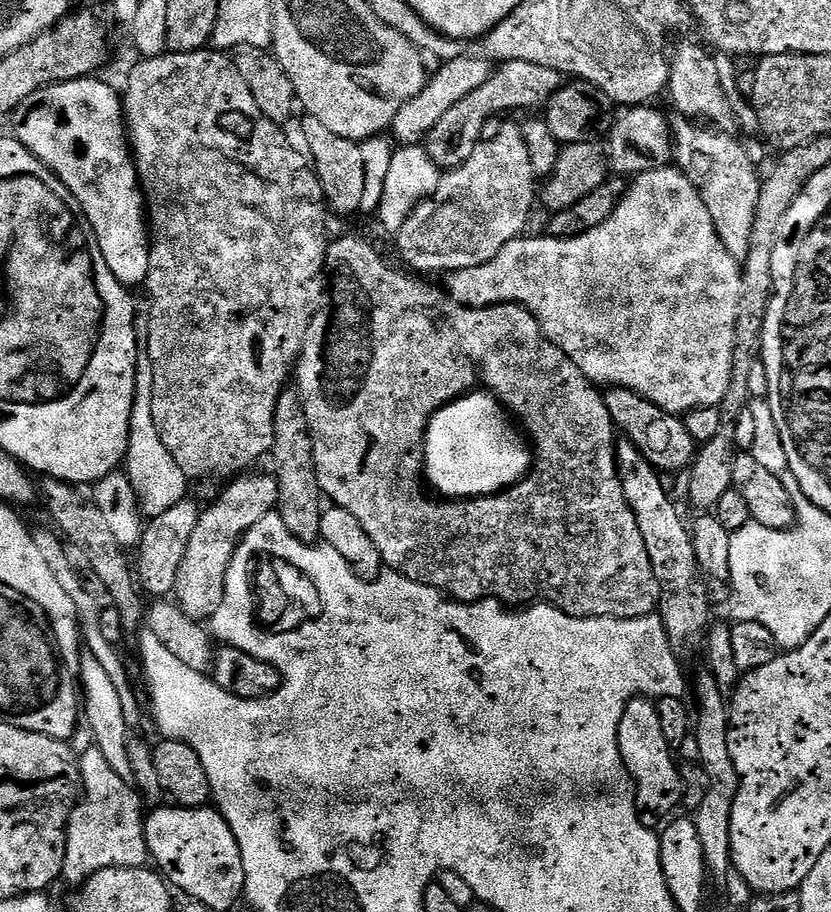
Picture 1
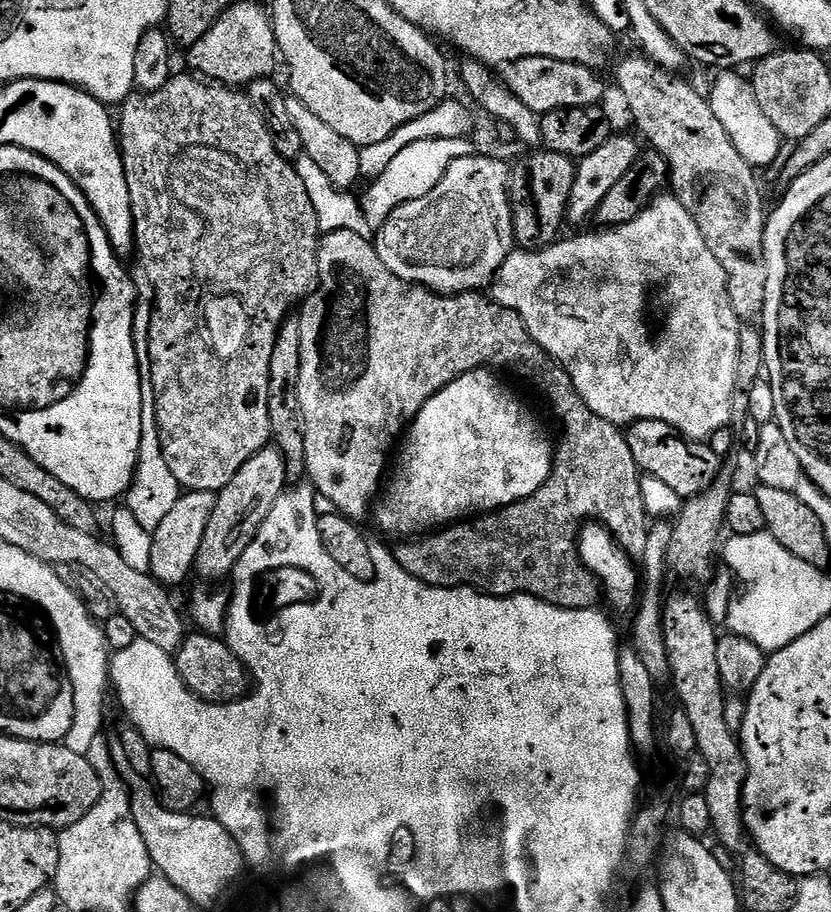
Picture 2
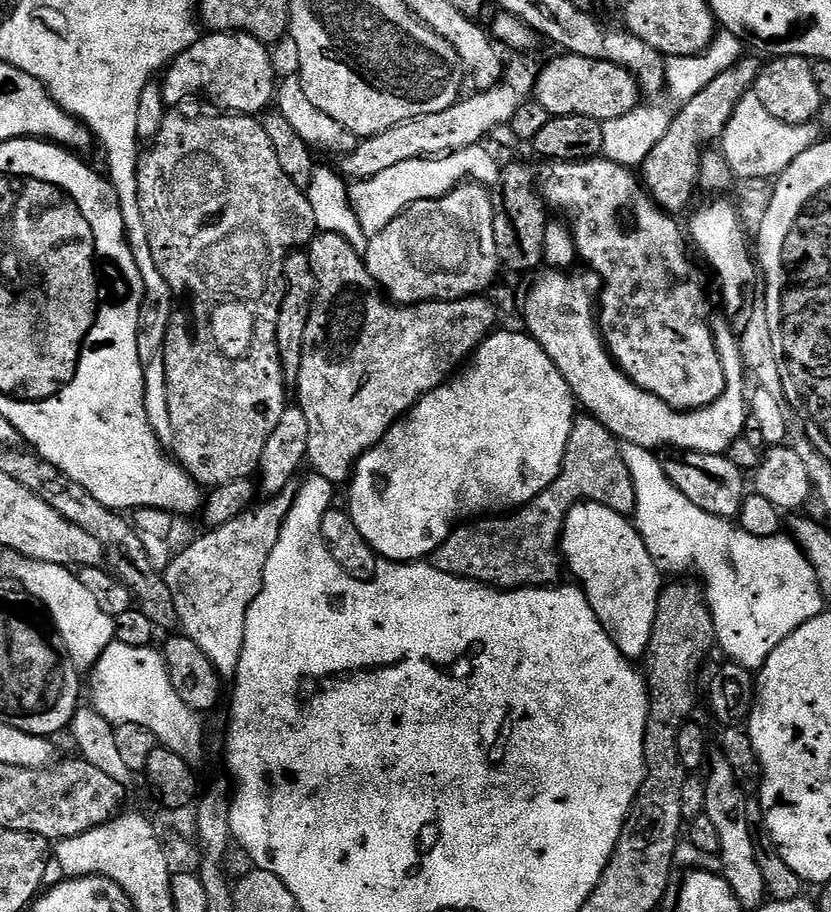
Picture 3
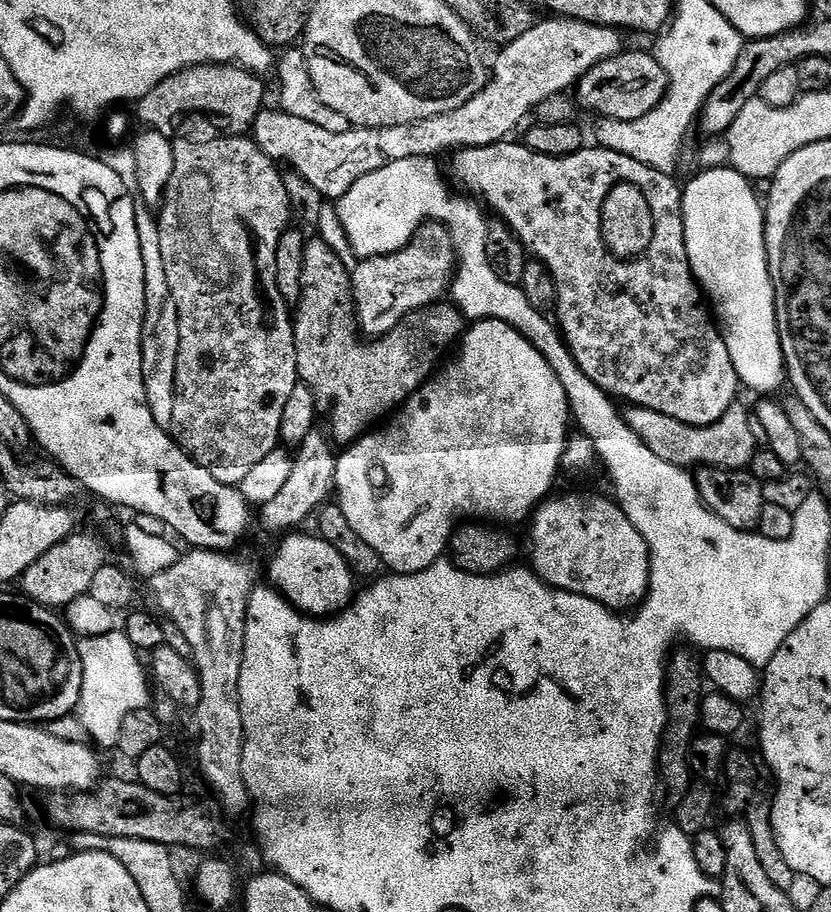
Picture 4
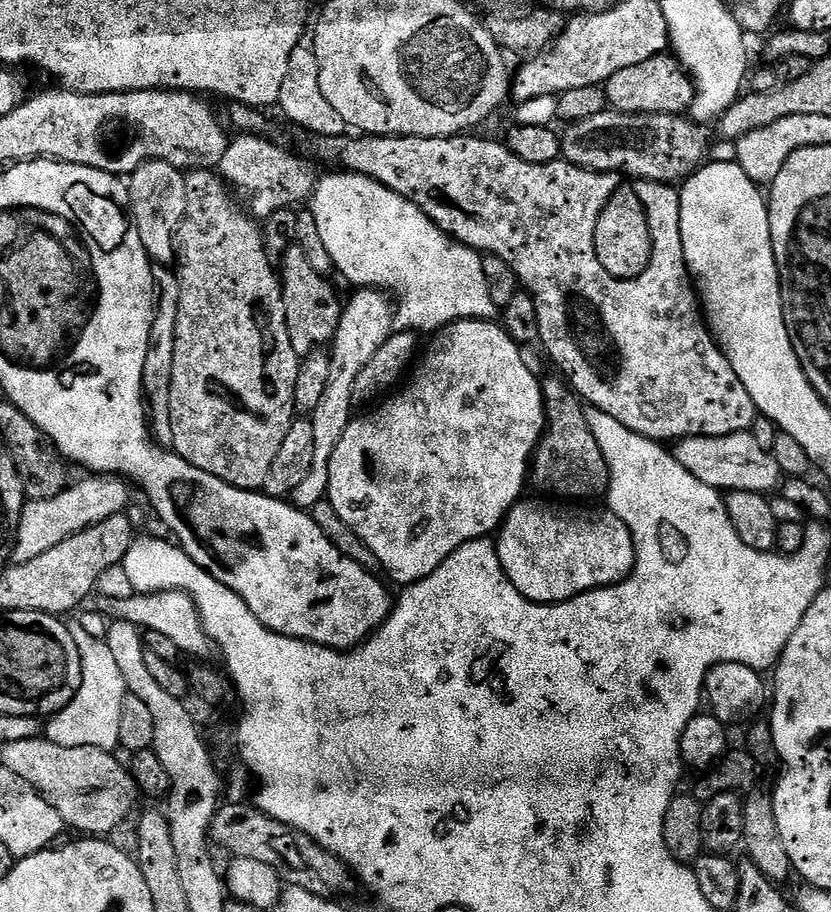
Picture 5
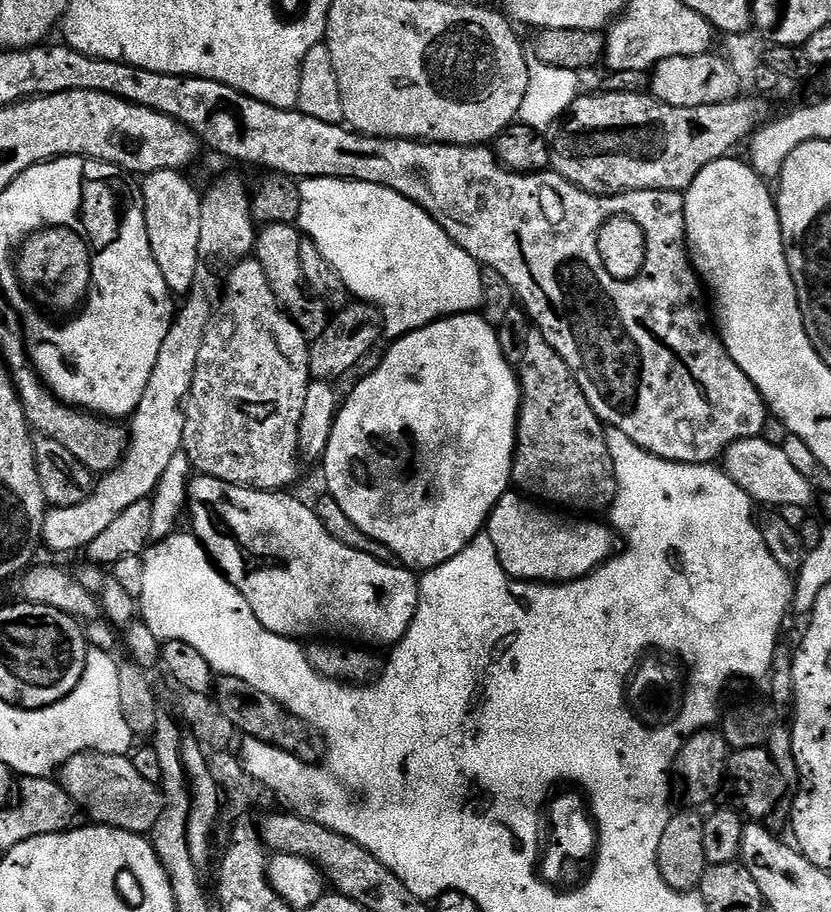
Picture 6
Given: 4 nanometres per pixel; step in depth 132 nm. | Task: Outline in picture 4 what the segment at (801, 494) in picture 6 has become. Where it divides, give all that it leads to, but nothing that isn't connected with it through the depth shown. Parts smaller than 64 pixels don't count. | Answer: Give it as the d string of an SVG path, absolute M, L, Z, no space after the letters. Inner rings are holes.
M743 403L733 404L726 414L718 422L714 422L705 428L695 428L689 424L680 424L676 420L666 418L666 414L658 414L649 408L629 407L626 419L630 430L662 458L662 462L676 464L685 470L695 469L697 466L710 468L739 468L747 469L751 465L754 454L758 451L750 431L750 412L744 409Z

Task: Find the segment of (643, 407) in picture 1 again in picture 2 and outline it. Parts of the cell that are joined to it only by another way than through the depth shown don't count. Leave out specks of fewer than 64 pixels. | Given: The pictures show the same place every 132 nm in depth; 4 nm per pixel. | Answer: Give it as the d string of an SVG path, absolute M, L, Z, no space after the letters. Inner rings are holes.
M639 420L627 425L626 435L630 454L644 476L658 478L682 498L702 494L718 478L722 470L722 457L710 450L707 442L689 440L674 426L657 420Z

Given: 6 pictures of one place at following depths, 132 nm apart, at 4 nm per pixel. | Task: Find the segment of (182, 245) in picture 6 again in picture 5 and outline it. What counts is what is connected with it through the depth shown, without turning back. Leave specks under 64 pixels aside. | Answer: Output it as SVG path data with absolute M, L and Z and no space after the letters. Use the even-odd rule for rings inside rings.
M148 160L127 181L132 219L144 243L144 249L157 265L168 266L173 263L177 251L176 234L188 212L186 176L176 169L175 163L166 160Z

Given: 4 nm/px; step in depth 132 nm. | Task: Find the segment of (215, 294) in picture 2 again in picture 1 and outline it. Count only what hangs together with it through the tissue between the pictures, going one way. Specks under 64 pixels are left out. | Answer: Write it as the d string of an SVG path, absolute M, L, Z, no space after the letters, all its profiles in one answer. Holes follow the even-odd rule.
M201 50L201 51L198 51L198 52L169 52L169 51L167 51L167 52L165 52L165 53L164 53L164 55L163 55L163 56L149 56L149 57L147 57L147 58L144 58L144 59L141 59L141 60L140 60L140 61L139 61L139 62L140 62L140 63L141 63L141 64L136 64L136 65L134 65L134 66L133 66L133 68L132 68L132 73L130 73L130 74L129 74L129 76L128 76L128 89L126 89L126 90L125 90L125 92L122 92L122 103L123 103L123 105L124 105L124 118L125 118L125 121L126 121L126 132L127 132L127 135L128 135L128 136L129 136L129 137L130 137L130 148L131 148L131 151L132 151L132 152L133 152L133 153L134 153L134 159L135 159L135 161L136 161L136 173L137 173L137 174L138 174L138 175L140 175L140 190L141 190L141 192L143 192L143 194L144 194L144 203L145 203L145 205L146 205L146 219L147 219L147 221L148 221L148 223L149 223L149 225L150 225L150 270L149 270L149 271L148 271L148 279L147 279L147 281L146 281L146 289L147 289L147 288L148 288L148 292L149 292L149 294L150 294L150 295L152 295L152 296L153 296L153 300L152 300L152 308L151 308L151 307L149 307L149 308L148 308L148 309L147 309L147 314L148 314L148 330L147 330L147 333L146 333L146 339L148 339L148 364L149 364L149 366L150 366L150 367L152 367L152 388L151 388L151 387L150 387L150 410L151 410L151 411L152 411L152 413L153 413L153 414L154 414L154 426L158 426L158 434L159 434L159 435L160 435L160 437L161 437L161 438L162 438L162 446L166 446L166 450L167 450L167 451L168 451L168 452L169 452L169 453L170 453L170 454L174 454L174 462L178 462L178 466L179 466L179 467L180 467L180 469L181 469L181 470L182 470L182 471L183 471L183 472L184 472L184 474L185 474L185 476L187 476L187 477L189 477L189 478L195 478L195 476L208 476L208 475L210 475L210 474L211 474L211 472L232 472L232 473L231 473L231 474L234 474L234 473L237 473L237 472L238 472L238 471L239 471L239 470L242 470L242 469L245 469L245 468L242 468L242 467L244 467L244 466L245 466L245 465L246 465L246 464L252 464L252 463L254 463L254 462L255 462L255 460L260 460L260 459L262 459L262 458L263 458L263 456L264 456L264 459L265 459L265 457L267 457L267 456L268 456L268 455L269 455L269 453L271 453L271 450L272 450L272 435L273 435L273 434L274 434L274 410L275 410L275 409L276 409L276 403L277 403L277 402L278 402L278 398L279 398L279 397L280 397L280 393L281 393L281 392L283 392L283 391L284 391L284 389L285 389L285 387L286 387L286 385L287 385L287 384L288 384L288 383L289 383L289 380L290 380L290 377L291 377L291 376L292 376L292 375L293 375L293 372L294 372L294 365L295 365L295 364L296 364L296 363L297 363L297 361L299 361L299 358L300 358L300 351L301 351L301 350L302 350L302 346L303 346L303 345L304 345L304 339L305 339L305 338L306 338L306 330L307 330L307 329L308 329L308 327L309 327L309 326L310 326L310 322L311 322L311 321L312 321L312 319L313 319L313 318L314 318L314 314L315 314L315 313L316 313L316 311L317 311L317 310L319 310L319 308L320 308L320 307L322 307L322 305L323 305L323 304L324 304L324 303L325 303L325 300L326 300L326 284L325 284L325 288L324 288L324 260L325 260L325 264L326 264L326 257L327 257L327 256L328 256L328 245L329 245L329 243L330 243L330 240L329 240L329 237L327 237L327 238L326 238L326 237L324 237L324 235L326 235L326 234L327 234L327 232L328 232L328 216L329 216L329 217L330 217L330 212L329 212L329 209L328 209L328 208L327 208L327 207L326 207L326 205L325 205L325 203L324 203L324 191L323 191L323 190L322 190L322 186L321 186L321 185L320 185L320 183L319 183L319 182L318 182L318 178L317 178L317 177L316 177L316 173L315 173L315 171L314 171L314 169L313 169L313 167L312 167L312 165L311 165L311 163L310 163L310 161L309 161L309 160L307 160L307 159L306 159L306 158L301 158L301 156L300 156L300 155L299 155L299 154L294 154L294 149L292 149L292 148L291 148L291 146L290 146L290 142L286 142L286 138L285 138L285 137L284 137L284 130L283 130L283 127L281 127L281 125L279 125L279 124L275 124L275 123L274 123L274 122L270 122L270 118L266 118L266 117L265 117L265 116L264 116L264 115L263 115L263 114L262 114L262 110L258 110L258 102L254 102L254 94L250 94L250 86L246 86L246 82L242 82L242 74L238 74L238 70L237 70L237 69L236 69L236 62L235 62L235 59L233 59L233 57L232 57L232 56L231 56L231 55L228 55L228 54L225 54L225 53L224 53L224 52L223 52L223 51L220 51L220 50Z

